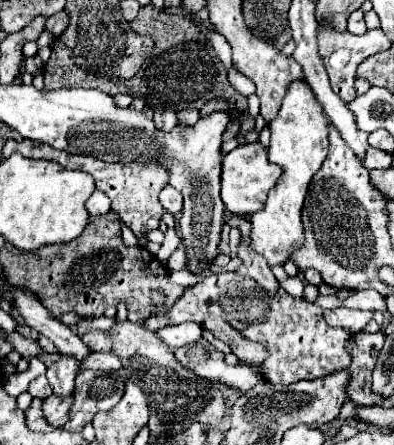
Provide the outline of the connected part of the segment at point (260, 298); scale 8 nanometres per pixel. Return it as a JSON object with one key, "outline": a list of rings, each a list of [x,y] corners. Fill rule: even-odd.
{"outline":[[[238,273],[208,275],[198,285],[186,289],[170,311],[162,311],[146,319],[144,325],[150,331],[158,331],[162,327],[180,325],[186,321],[202,323],[206,317],[222,317],[238,333],[242,333],[242,337],[264,345],[268,357],[260,363],[260,369],[264,379],[274,385],[292,385],[302,379],[312,381],[324,377],[326,373],[348,369],[352,361],[346,349],[350,333],[344,329],[332,329],[324,321],[324,311],[320,307],[304,303],[304,299],[290,297],[284,289],[278,289],[276,293],[264,293],[264,289],[258,289],[254,279]]]}

